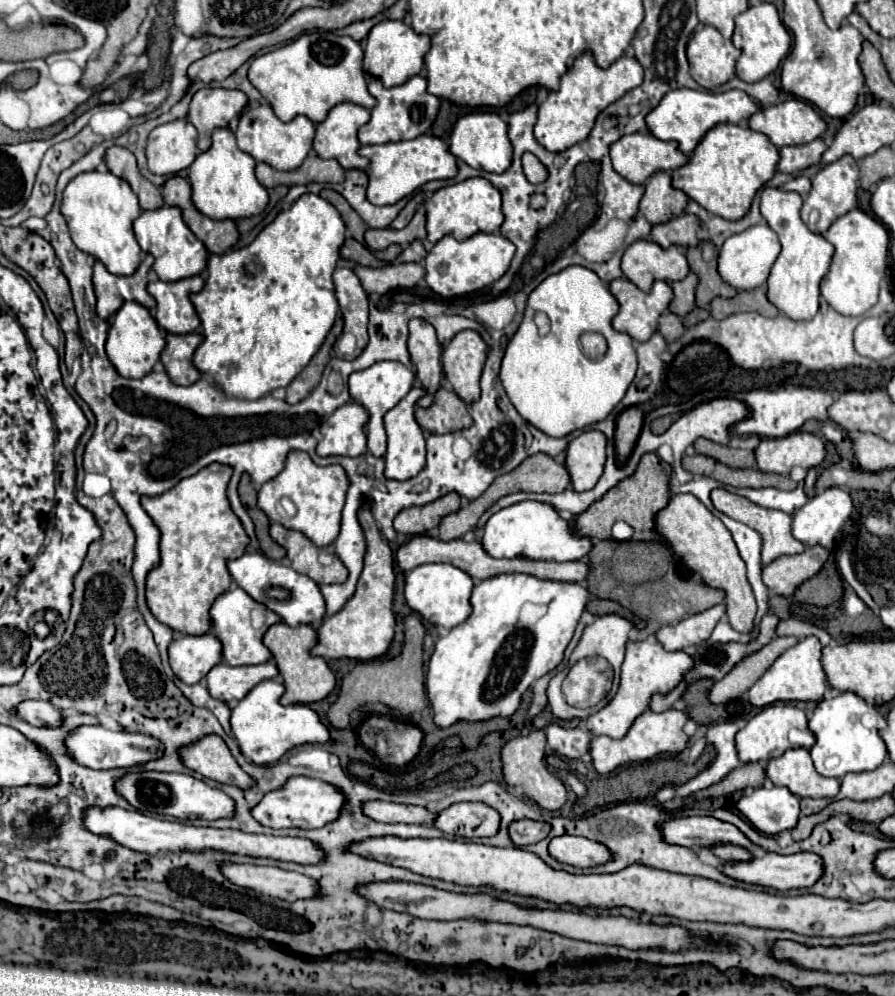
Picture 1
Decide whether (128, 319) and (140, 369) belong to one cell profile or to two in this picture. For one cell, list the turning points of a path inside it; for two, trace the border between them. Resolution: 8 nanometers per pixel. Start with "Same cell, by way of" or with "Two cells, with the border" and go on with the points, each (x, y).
Same cell, by way of (131, 364)

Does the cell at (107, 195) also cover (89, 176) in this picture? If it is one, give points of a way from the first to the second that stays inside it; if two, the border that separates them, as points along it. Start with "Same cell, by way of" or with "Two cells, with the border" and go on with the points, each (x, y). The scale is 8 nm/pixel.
Same cell, by way of (99, 186)

